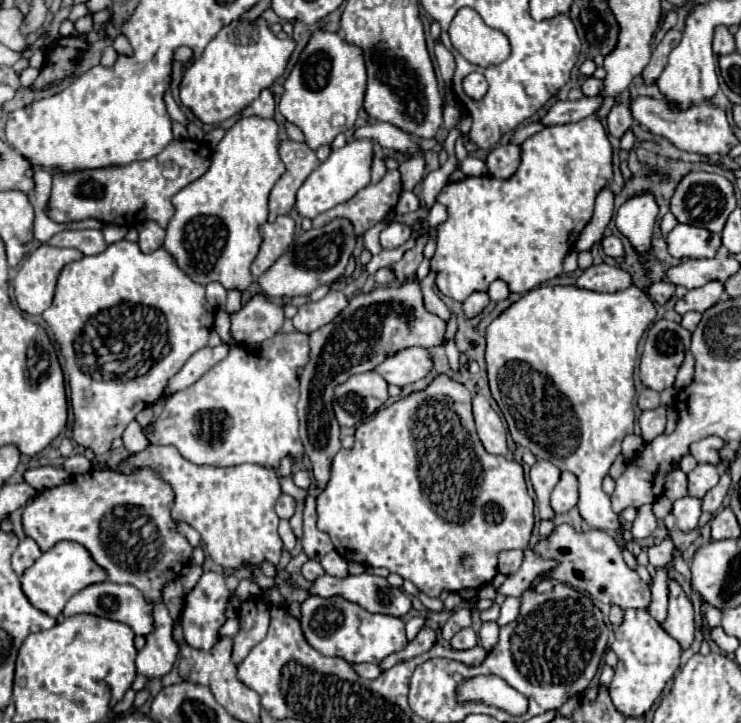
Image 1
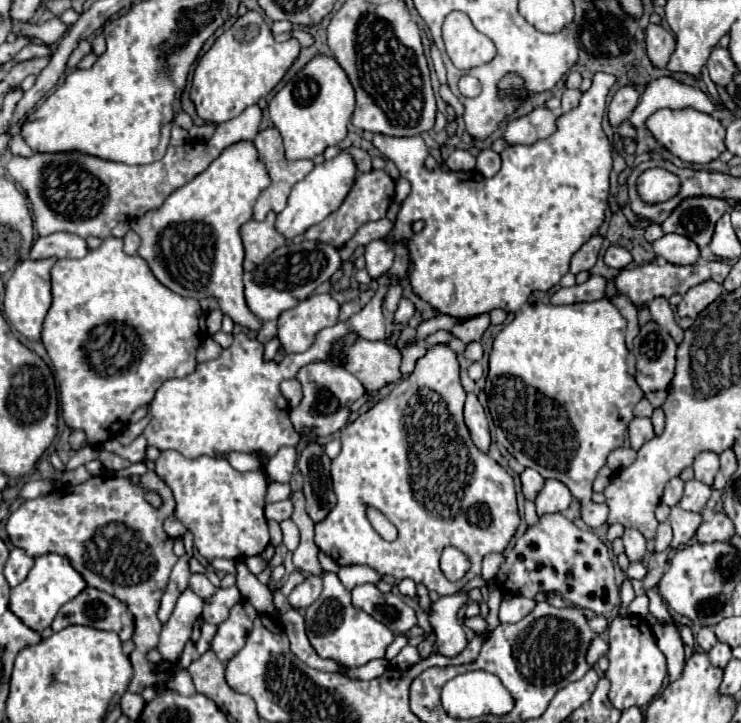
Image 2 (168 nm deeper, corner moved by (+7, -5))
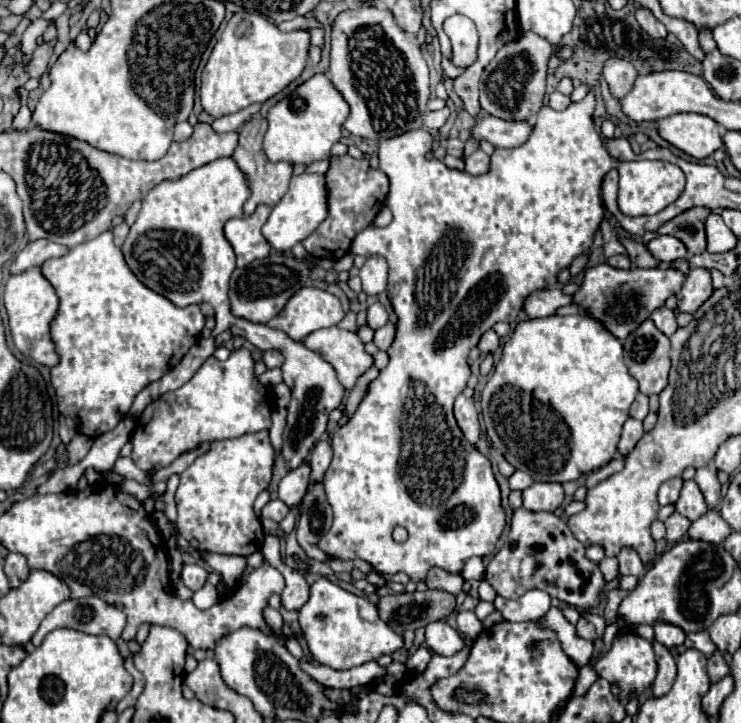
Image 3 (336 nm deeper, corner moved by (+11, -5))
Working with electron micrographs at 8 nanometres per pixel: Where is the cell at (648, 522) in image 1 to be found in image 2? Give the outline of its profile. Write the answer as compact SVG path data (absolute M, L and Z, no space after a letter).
M626 528L622 540L624 540L624 548L626 548L626 554L628 554L630 562L644 558L646 538L640 534L640 530L636 530L636 528Z

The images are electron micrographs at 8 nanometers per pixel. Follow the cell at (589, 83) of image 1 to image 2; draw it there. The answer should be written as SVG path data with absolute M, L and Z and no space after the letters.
M578 88L576 90L564 90L564 94L562 94L562 112L568 112L568 110L576 108L580 98L582 98L582 90L578 90Z

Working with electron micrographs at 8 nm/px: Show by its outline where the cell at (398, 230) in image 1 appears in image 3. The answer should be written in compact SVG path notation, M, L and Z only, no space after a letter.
M370 256L366 264L360 268L360 280L362 280L362 290L368 296L378 296L380 292L386 290L386 280L388 280L388 262L382 256Z

